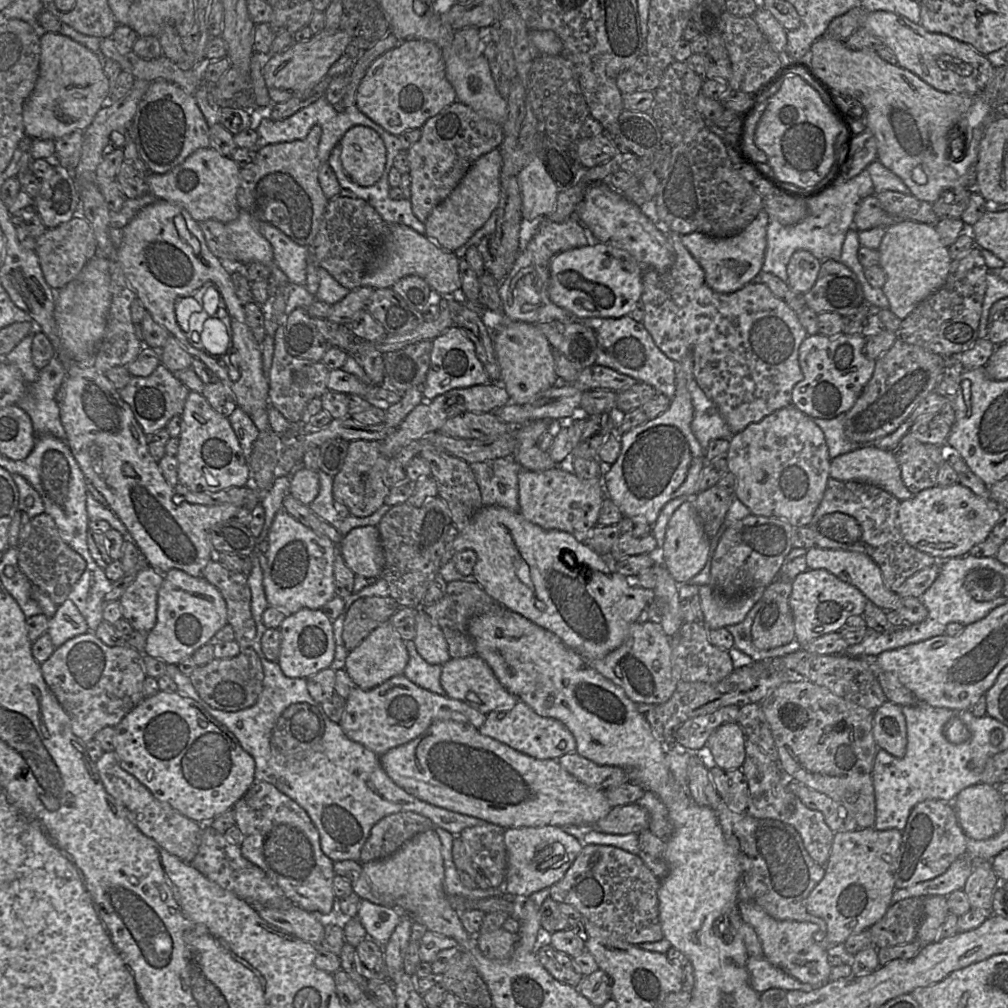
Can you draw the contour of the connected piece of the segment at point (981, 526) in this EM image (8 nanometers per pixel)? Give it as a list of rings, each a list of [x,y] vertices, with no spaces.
[[[959,482],[947,487],[935,485],[900,502],[897,526],[909,545],[939,562],[967,555],[973,546],[989,536],[1002,512],[996,501],[976,495]]]

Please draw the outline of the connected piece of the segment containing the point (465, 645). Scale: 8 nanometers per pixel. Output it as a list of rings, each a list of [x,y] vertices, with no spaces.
[[[451,581],[447,583],[444,596],[431,605],[422,605],[421,609],[437,622],[441,628],[451,658],[464,658],[476,654],[475,644],[468,632],[471,618],[485,614],[500,605],[490,597],[476,582]]]

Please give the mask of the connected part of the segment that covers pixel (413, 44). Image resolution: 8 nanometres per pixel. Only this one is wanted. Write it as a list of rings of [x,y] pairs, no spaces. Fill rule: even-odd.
[[[407,39],[383,53],[367,69],[356,92],[358,109],[393,135],[422,128],[425,122],[457,100],[446,78],[441,49],[423,39]]]

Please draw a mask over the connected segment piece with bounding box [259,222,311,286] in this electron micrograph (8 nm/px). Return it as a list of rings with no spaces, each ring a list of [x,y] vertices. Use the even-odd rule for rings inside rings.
[[[259,222],[260,233],[273,248],[277,266],[293,284],[306,286],[310,257],[308,247],[295,243],[284,232],[269,223]]]

